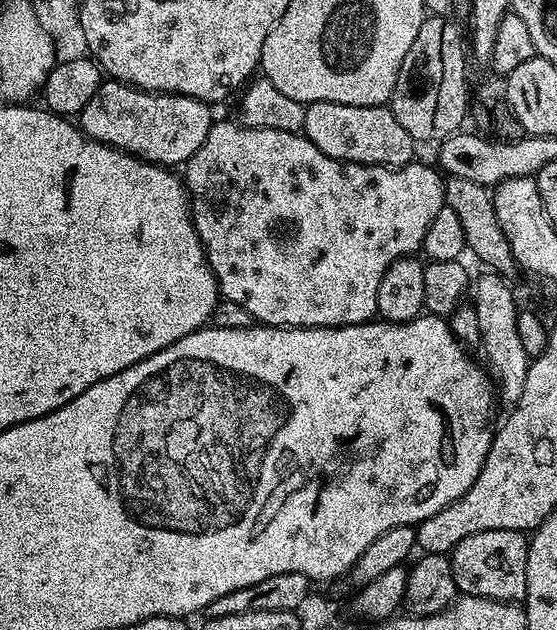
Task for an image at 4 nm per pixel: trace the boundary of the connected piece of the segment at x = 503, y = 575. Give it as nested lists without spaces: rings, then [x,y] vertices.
[[[484,530],[468,534],[448,554],[452,578],[463,596],[483,596],[489,600],[522,602],[526,598],[527,537],[516,530]]]

